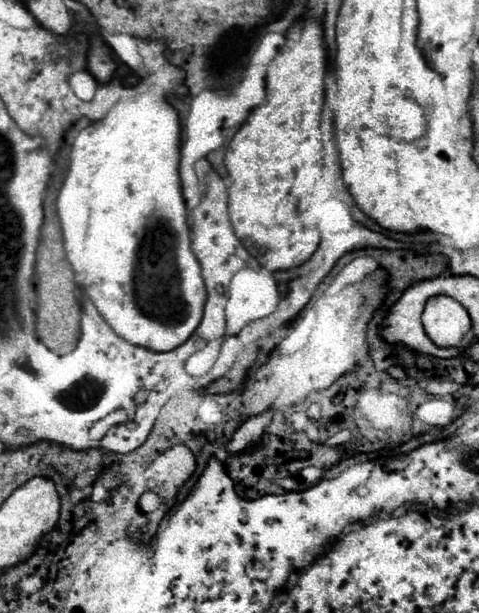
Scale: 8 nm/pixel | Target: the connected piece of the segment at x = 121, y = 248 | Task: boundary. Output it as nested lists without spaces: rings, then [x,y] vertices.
[[[156,85],[150,91],[134,97],[134,99],[120,99],[118,103],[112,105],[112,109],[106,113],[104,119],[88,125],[78,133],[78,137],[72,143],[72,153],[70,153],[70,169],[66,175],[66,181],[58,193],[56,199],[56,211],[64,235],[64,249],[66,257],[76,273],[76,281],[84,291],[88,293],[90,301],[98,309],[98,313],[108,321],[108,325],[114,329],[116,335],[126,339],[132,345],[140,345],[152,351],[172,351],[178,345],[182,345],[198,327],[200,315],[204,309],[204,279],[200,275],[200,263],[196,263],[196,255],[192,255],[190,249],[190,227],[188,227],[188,211],[184,205],[182,197],[182,185],[180,185],[180,121],[178,121],[178,111],[166,101],[166,91],[164,87]]]

